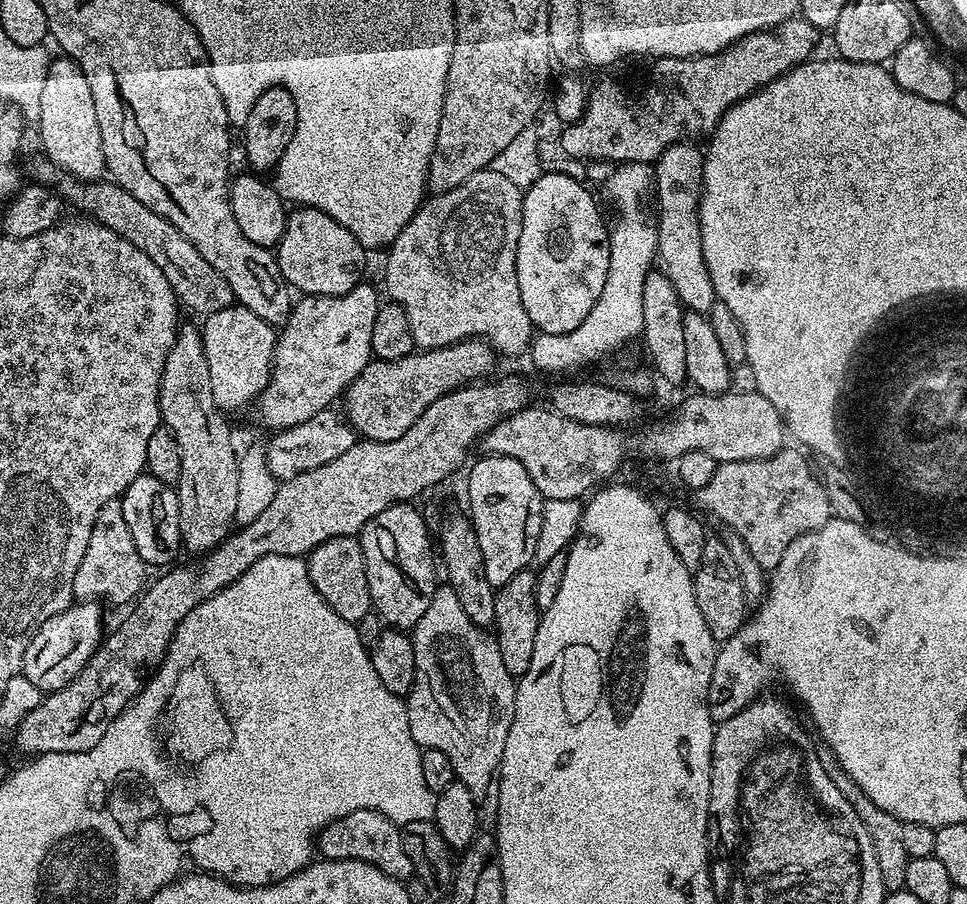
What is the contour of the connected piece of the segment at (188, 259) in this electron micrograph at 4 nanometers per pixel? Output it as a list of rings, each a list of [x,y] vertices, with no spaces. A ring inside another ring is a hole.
[[[47,158],[39,159],[32,164],[31,179],[45,186],[54,185],[55,191],[67,203],[69,200],[74,207],[81,208],[84,211],[81,213],[85,217],[114,230],[119,236],[138,246],[138,250],[142,250],[142,254],[146,254],[150,262],[154,262],[154,266],[158,266],[158,270],[166,274],[166,282],[170,282],[170,290],[174,290],[177,301],[187,311],[189,308],[190,311],[197,312],[197,317],[203,318],[210,314],[218,314],[218,310],[226,310],[234,303],[230,282],[226,282],[226,278],[222,278],[222,274],[218,274],[214,266],[210,266],[210,262],[206,262],[206,258],[198,254],[196,247],[169,220],[154,214],[150,206],[142,206],[142,202],[138,202],[134,194],[130,194],[108,178],[85,183],[71,174],[60,174],[64,176],[56,180],[57,165]]]

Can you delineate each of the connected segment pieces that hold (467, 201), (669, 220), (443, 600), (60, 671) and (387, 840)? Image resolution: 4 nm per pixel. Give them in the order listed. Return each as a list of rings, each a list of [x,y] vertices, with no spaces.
[[[490,167],[462,186],[425,199],[387,249],[384,284],[391,303],[406,310],[416,348],[449,348],[459,340],[485,340],[501,357],[529,351],[534,329],[518,290],[518,238],[524,192]]]
[[[692,142],[671,144],[660,157],[654,161],[654,200],[660,213],[655,213],[658,246],[656,255],[659,267],[673,283],[674,290],[681,304],[689,312],[711,313],[713,304],[717,303],[714,282],[710,282],[710,270],[706,270],[706,260],[702,258],[702,230],[700,229],[700,192],[704,189],[704,152],[696,149]]]
[[[437,587],[434,598],[430,598],[430,607],[410,629],[410,635],[416,667],[414,686],[406,697],[410,734],[421,749],[442,750],[450,758],[456,779],[464,783],[470,794],[484,798],[497,779],[502,750],[506,750],[506,734],[510,734],[510,722],[514,718],[516,680],[502,662],[495,635],[470,622],[452,588]]]
[[[74,602],[64,612],[42,622],[34,634],[30,646],[26,646],[22,675],[30,678],[41,693],[47,694],[64,688],[90,662],[90,658],[102,643],[105,635],[104,616],[96,602]]]
[[[354,810],[354,814],[346,814],[341,820],[330,822],[314,841],[314,848],[326,860],[357,860],[373,864],[382,874],[405,882],[414,876],[412,863],[402,850],[400,837],[401,825],[390,822],[386,814],[378,814],[378,810]]]

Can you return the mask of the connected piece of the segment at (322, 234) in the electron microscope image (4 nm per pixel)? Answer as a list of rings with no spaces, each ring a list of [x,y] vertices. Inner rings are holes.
[[[293,207],[274,251],[285,280],[300,294],[341,296],[355,290],[356,285],[365,279],[366,249],[350,230],[346,230],[346,226],[334,222],[330,214],[322,214],[317,208]]]

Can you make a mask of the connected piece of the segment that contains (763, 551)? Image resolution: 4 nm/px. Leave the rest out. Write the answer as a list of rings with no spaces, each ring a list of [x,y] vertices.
[[[785,446],[770,458],[717,463],[714,478],[710,478],[706,486],[695,489],[694,496],[701,508],[699,511],[709,512],[718,523],[725,524],[723,527],[727,531],[738,534],[738,538],[746,542],[746,550],[754,554],[758,566],[766,570],[776,568],[778,562],[782,562],[782,554],[786,554],[790,542],[794,542],[802,534],[810,534],[826,526],[826,522],[834,516],[821,477],[812,473],[807,458],[809,459],[799,447]]]

